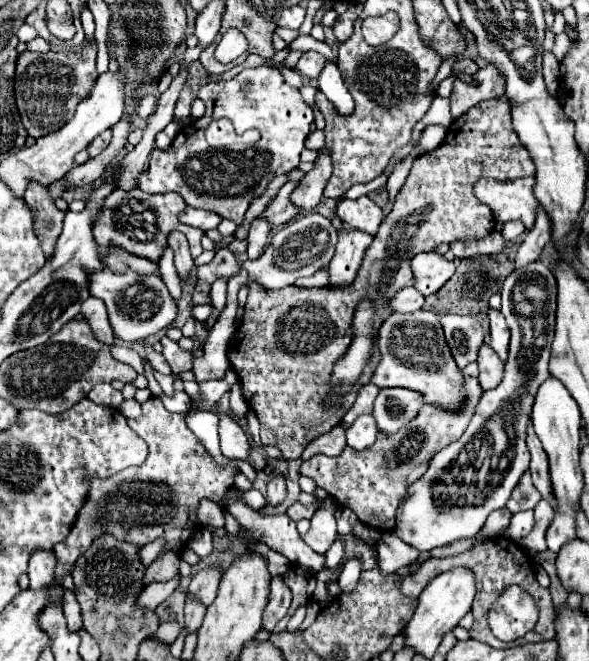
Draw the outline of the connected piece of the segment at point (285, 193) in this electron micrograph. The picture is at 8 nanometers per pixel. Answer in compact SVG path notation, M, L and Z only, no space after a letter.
M289 181L287 185L283 185L279 195L275 197L275 201L263 213L263 217L267 217L275 229L293 221L297 215L301 215L301 211L297 211L297 207L293 207L293 201L289 199L289 193L293 193L293 187L297 187L295 181Z

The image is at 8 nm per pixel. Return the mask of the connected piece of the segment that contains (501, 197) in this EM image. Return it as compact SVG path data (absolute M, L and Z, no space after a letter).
M523 177L505 183L499 183L495 179L479 179L475 185L475 195L481 203L491 207L497 221L507 223L511 219L521 219L525 227L531 229L537 211L533 183L535 177Z

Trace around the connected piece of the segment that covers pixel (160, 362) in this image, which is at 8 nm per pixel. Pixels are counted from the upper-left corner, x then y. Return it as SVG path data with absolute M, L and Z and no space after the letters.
M143 343L143 349L145 349L147 361L153 365L155 371L159 371L159 373L163 373L163 375L171 375L171 367L169 367L169 363L165 361L165 357L163 357L161 353L155 353L153 347L147 345L147 343Z

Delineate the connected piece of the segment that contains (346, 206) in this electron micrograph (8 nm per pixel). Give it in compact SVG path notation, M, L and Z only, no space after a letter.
M359 197L355 201L343 199L337 205L337 215L341 221L349 223L353 229L365 231L375 235L381 221L383 221L383 211L377 203L373 203L369 197Z

